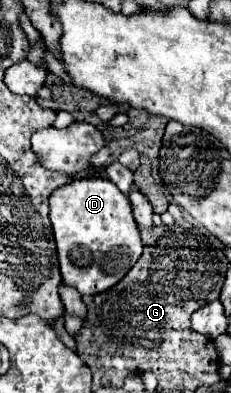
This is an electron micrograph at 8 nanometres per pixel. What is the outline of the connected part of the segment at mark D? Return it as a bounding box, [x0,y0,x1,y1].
[50,176,142,294]

